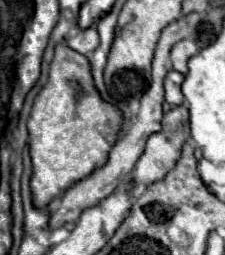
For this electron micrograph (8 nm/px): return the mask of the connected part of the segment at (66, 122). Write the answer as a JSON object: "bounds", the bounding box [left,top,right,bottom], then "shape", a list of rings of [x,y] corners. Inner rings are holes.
{"bounds":[28,43,122,209],"shape":[[[66,43],[56,45],[56,53],[50,63],[50,79],[36,95],[28,117],[32,157],[30,191],[34,207],[44,209],[76,181],[82,181],[94,169],[102,167],[108,161],[112,145],[120,137],[122,121],[122,111],[116,105],[102,101],[98,89],[94,87],[88,59],[70,49]]]}

